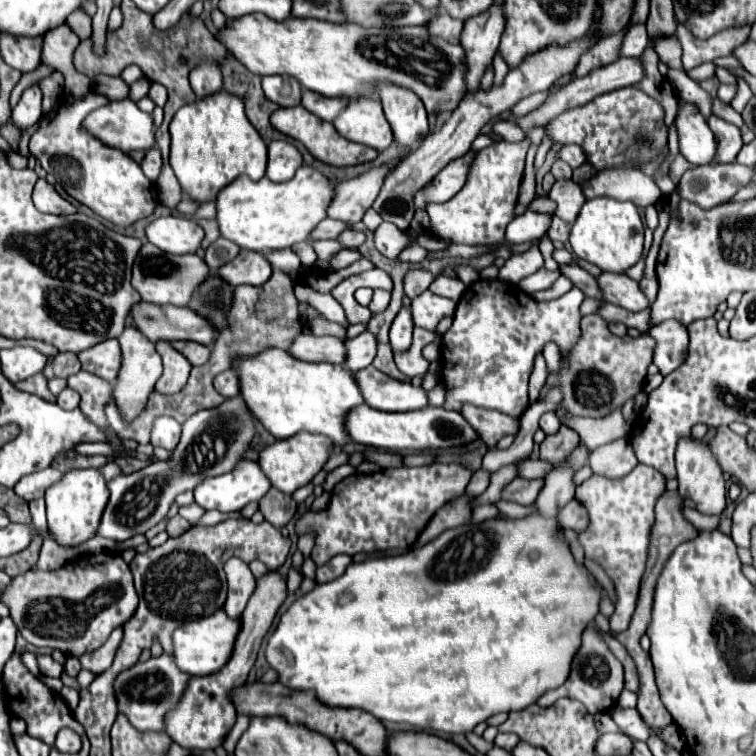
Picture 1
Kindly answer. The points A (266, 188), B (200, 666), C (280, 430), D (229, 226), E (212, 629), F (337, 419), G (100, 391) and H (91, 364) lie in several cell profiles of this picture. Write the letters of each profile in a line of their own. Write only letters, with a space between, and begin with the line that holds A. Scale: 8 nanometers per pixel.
A D
B E
C F
G
H

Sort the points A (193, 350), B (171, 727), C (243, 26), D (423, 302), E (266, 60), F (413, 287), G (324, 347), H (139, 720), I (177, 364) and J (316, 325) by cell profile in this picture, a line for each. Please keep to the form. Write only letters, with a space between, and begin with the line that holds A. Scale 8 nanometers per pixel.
A
B
C E
D
F
G
H
I
J

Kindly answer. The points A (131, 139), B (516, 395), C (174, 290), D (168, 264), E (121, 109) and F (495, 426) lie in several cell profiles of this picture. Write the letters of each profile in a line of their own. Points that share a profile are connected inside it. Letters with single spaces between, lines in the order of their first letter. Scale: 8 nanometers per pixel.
A E
B
C D
F

